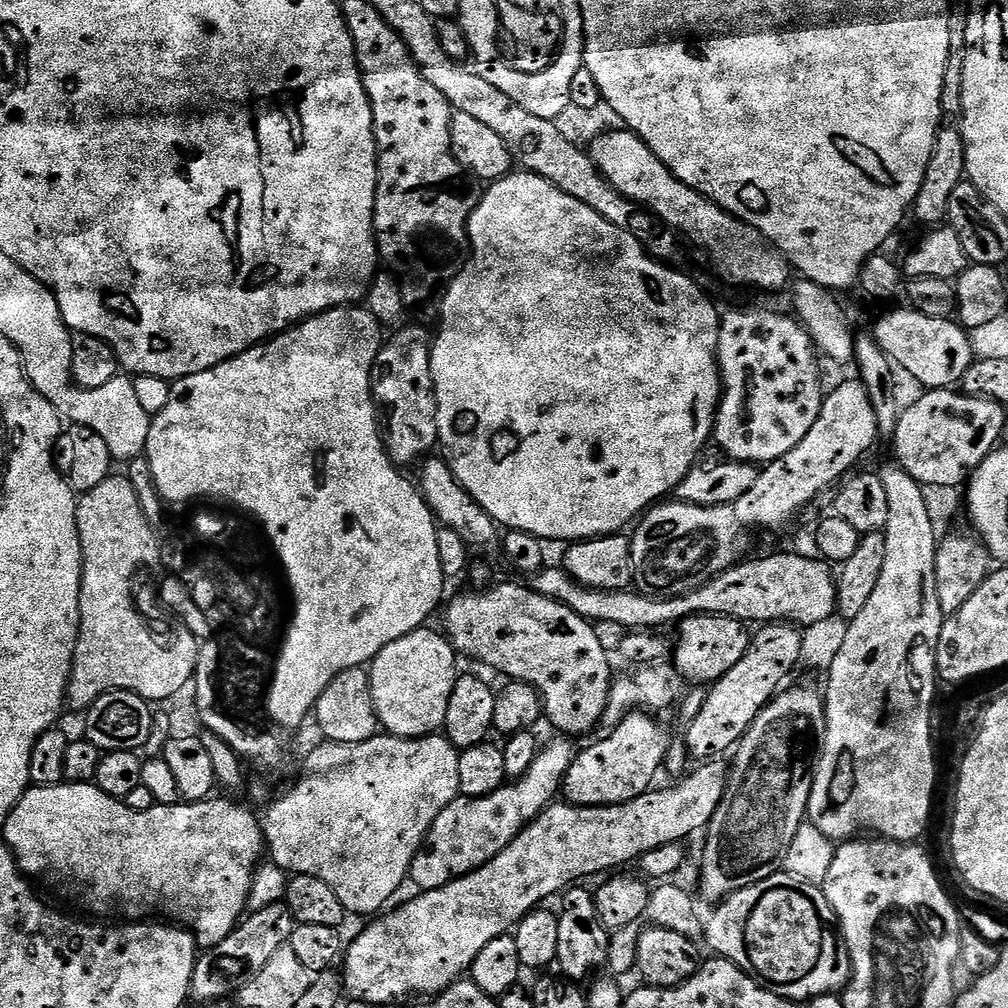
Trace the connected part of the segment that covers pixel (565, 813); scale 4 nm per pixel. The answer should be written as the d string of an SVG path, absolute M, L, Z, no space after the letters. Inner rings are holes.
M724 762L701 763L697 767L700 769L690 773L681 784L664 788L661 792L643 792L625 804L610 804L606 808L578 808L567 802L549 804L538 818L521 830L510 846L506 846L506 850L502 850L502 854L486 862L486 866L459 876L441 888L421 891L416 894L420 896L406 901L401 908L385 911L365 923L368 925L353 938L349 948L347 945L342 956L343 991L368 1004L392 1004L407 996L439 996L471 969L474 958L478 958L494 938L509 935L523 916L543 905L540 904L543 900L563 893L565 888L583 881L580 880L583 876L592 876L595 872L611 873L619 869L616 868L619 864L639 861L641 856L658 846L678 844L687 841L687 836L695 832L703 833L714 818L728 785L729 765L720 763Z

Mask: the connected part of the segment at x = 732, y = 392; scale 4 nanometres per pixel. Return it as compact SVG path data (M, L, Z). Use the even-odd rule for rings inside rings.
M740 308L737 312L727 313L725 311L721 315L718 346L716 347L716 362L720 366L720 386L722 391L720 393L720 406L716 410L714 444L717 444L725 452L723 455L727 459L736 460L740 464L767 466L774 463L778 458L790 454L790 450L794 450L794 446L798 446L802 442L802 438L806 438L806 434L810 434L810 426L814 426L814 422L818 422L826 395L826 388L820 385L820 364L816 361L816 356L818 357L816 345L812 343L810 334L803 324L796 319L795 315L783 316L780 312L767 312L764 308Z

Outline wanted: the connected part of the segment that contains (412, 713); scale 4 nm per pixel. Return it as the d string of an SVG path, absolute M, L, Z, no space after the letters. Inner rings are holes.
M425 626L417 632L406 634L406 638L398 638L398 642L390 642L390 646L386 646L370 661L374 710L379 727L387 735L419 740L421 736L430 736L443 729L446 706L450 702L450 694L454 690L458 675L458 653L443 631L431 632L430 629L431 627Z

